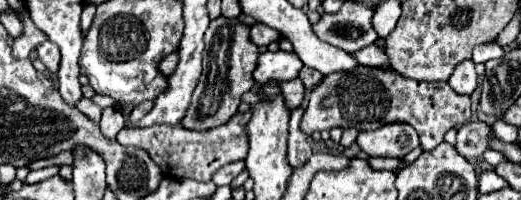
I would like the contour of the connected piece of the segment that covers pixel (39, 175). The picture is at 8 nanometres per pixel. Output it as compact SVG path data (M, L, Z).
M35 170L35 172L27 174L23 184L37 184L37 182L43 182L43 180L55 176L55 174L59 174L59 170Z

